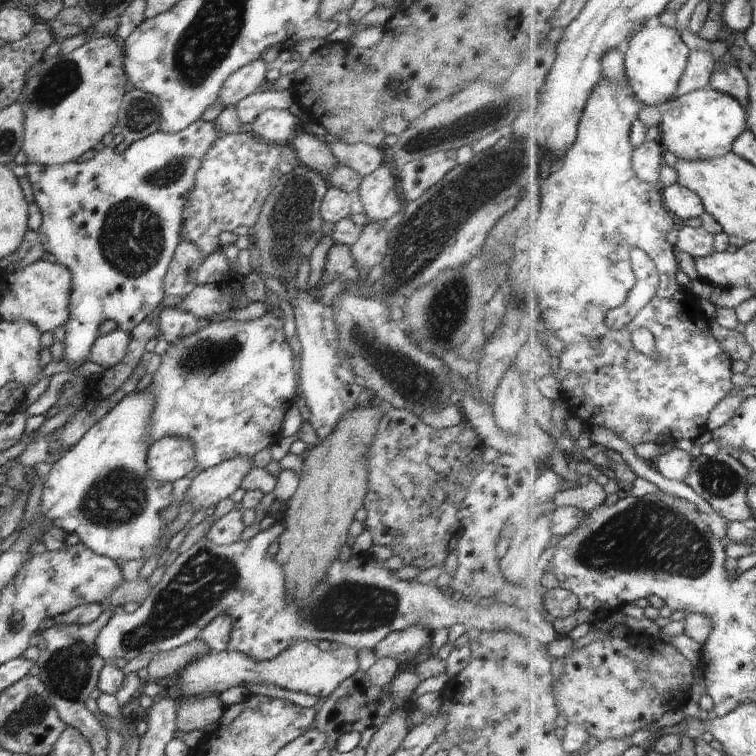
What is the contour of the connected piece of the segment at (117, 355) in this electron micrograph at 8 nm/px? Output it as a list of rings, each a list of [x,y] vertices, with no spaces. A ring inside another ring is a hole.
[[[121,329],[99,336],[90,350],[90,361],[112,369],[112,366],[122,363],[129,342],[128,332]]]

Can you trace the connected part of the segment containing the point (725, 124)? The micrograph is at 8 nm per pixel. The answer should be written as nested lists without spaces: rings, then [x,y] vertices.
[[[713,88],[699,89],[690,94],[678,98],[676,102],[669,104],[669,109],[663,114],[663,121],[660,129],[663,132],[662,145],[666,150],[671,151],[677,158],[688,158],[688,160],[709,160],[721,158],[733,152],[735,143],[749,130],[749,114],[740,100],[736,100],[730,94],[718,91]]]

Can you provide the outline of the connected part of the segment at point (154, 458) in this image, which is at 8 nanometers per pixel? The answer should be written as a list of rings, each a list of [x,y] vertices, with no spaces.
[[[166,436],[149,446],[146,466],[150,476],[164,484],[194,475],[196,458],[192,442],[178,436]]]

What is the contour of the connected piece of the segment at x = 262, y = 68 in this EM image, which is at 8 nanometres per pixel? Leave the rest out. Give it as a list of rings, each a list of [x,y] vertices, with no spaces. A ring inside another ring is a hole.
[[[258,59],[242,66],[240,70],[236,70],[223,83],[218,102],[222,102],[222,106],[226,108],[258,91],[262,82],[266,79],[269,67],[262,59]]]

